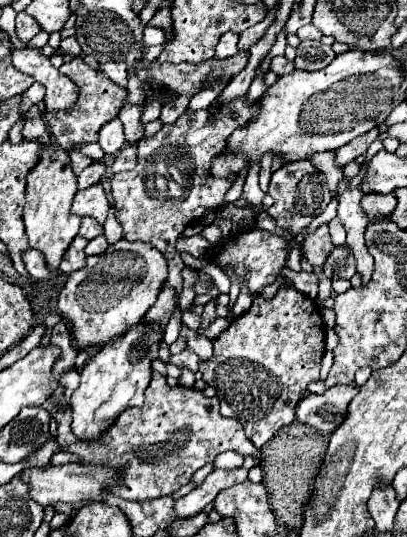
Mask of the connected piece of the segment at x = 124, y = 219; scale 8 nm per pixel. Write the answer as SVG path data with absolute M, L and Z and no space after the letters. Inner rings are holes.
M246 96L226 102L218 112L210 108L192 114L184 112L174 124L162 126L152 138L142 138L138 142L136 168L114 174L112 178L112 198L116 218L124 228L124 238L130 242L150 242L164 254L170 268L166 286L174 288L176 294L182 292L180 270L184 268L182 258L174 250L176 238L186 226L202 222L208 210L216 212L224 206L224 196L232 182L226 178L212 178L212 158L224 154L228 136L244 126L252 114L256 114L256 102L248 102Z

